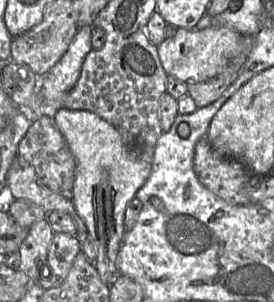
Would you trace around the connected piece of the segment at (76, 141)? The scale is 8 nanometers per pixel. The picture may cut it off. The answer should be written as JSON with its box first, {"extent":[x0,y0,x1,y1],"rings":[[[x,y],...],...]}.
{"extent":[53,108,152,286],"rings":[[[61,108],[53,119],[76,159],[71,201],[95,247],[100,279],[111,286],[118,276],[116,259],[125,235],[125,211],[150,175],[152,151],[128,142],[120,129],[91,111]]]}

